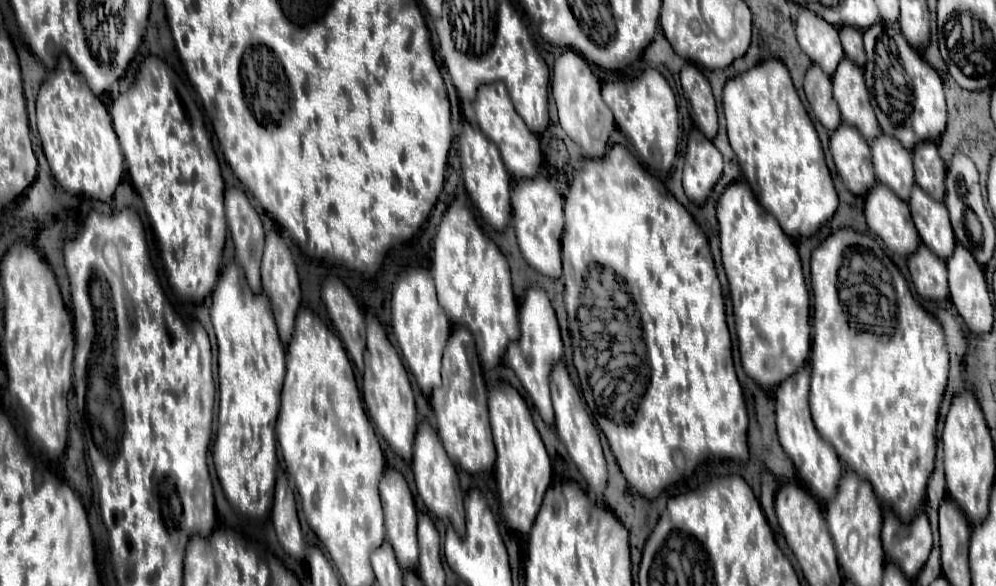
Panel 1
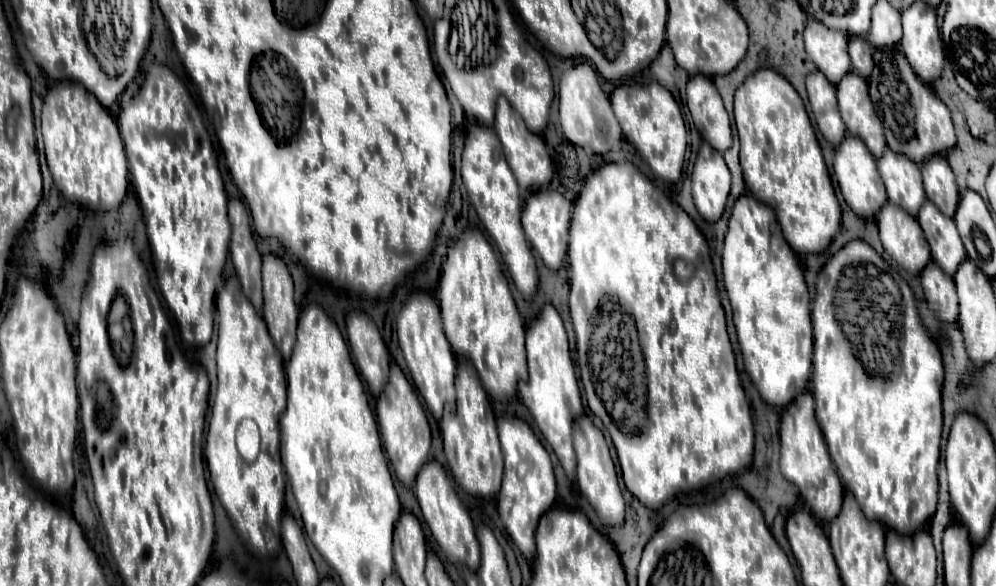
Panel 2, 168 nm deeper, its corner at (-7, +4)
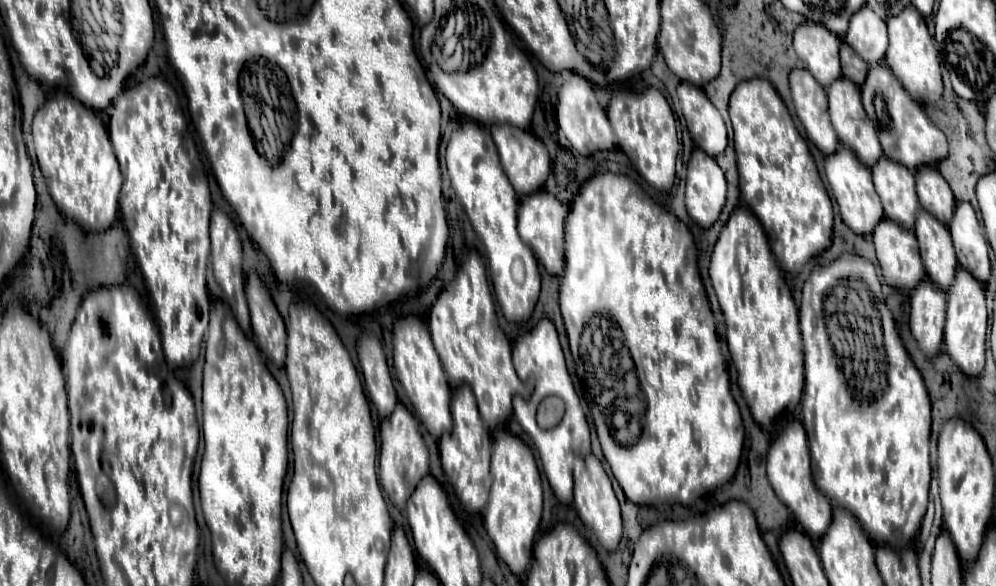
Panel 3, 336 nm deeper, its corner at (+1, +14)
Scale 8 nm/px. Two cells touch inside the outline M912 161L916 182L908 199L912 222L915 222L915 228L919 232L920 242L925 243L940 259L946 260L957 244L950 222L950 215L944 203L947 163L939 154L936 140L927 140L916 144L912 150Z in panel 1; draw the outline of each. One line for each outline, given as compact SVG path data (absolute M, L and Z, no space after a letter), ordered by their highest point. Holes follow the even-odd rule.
M936 140L922 141L912 150L916 185L922 187L933 199L944 201L946 194L946 162L939 154Z
M914 184L908 205L920 242L925 243L940 259L948 259L957 242L944 201L933 199L922 187Z

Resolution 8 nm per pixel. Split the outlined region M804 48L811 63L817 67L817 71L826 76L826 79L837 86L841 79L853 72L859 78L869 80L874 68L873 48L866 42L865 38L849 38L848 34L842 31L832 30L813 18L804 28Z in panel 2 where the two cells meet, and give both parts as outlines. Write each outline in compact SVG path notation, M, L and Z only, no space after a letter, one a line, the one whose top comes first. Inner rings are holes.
M813 18L804 28L804 48L810 62L835 86L852 72L848 41L848 34L832 30Z
M849 38L848 55L850 56L852 72L859 78L869 80L874 68L873 48L865 38Z

